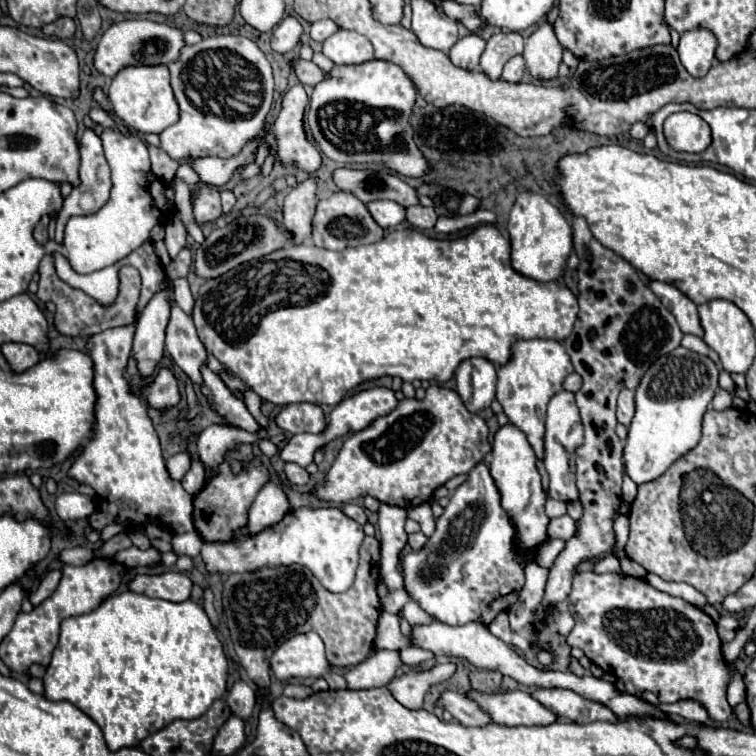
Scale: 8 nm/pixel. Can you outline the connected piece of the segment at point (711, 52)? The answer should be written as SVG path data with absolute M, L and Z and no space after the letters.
M689 30L681 36L677 52L685 70L691 76L701 78L711 68L711 62L715 58L715 46L715 36L709 30Z

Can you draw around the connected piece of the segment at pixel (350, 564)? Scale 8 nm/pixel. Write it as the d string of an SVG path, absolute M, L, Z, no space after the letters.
M299 508L287 512L281 522L271 528L261 530L259 534L249 536L243 542L227 544L203 544L201 556L207 572L211 574L237 574L237 572L255 572L275 566L305 566L329 592L345 592L353 580L359 564L359 546L365 538L363 526L343 514L341 508Z

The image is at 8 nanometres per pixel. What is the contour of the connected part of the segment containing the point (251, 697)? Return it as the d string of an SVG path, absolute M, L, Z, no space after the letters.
M237 680L227 694L227 704L229 704L231 712L243 720L251 716L255 702L257 702L255 690L249 684L245 684L243 680Z

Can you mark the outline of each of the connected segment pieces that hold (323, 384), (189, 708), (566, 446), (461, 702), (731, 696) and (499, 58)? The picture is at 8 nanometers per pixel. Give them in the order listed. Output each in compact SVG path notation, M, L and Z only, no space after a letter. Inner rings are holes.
M491 224L477 226L469 236L455 238L455 240L435 240L435 238L429 238L429 236L417 232L417 230L393 230L383 240L379 240L375 244L345 248L341 252L317 248L313 244L311 246L309 244L285 246L283 250L271 252L269 256L263 256L259 260L251 260L251 262L239 264L237 268L225 272L219 278L207 280L199 288L199 296L195 300L191 318L195 322L197 334L199 334L201 342L205 344L207 352L213 354L219 362L223 362L235 376L239 376L263 400L275 402L279 406L287 406L287 404L293 404L293 402L313 402L313 404L319 404L319 406L323 406L323 404L335 406L335 404L339 404L345 398L345 394L349 390L353 390L361 382L371 380L371 378L379 378L379 376L385 376L385 374L387 376L399 376L405 382L433 380L437 384L443 384L443 382L447 382L453 376L455 368L465 358L483 356L483 358L487 358L491 362L503 364L503 362L507 362L507 358L511 358L509 348L511 348L511 344L515 340L521 340L521 338L551 338L551 340L561 340L563 342L573 330L573 324L575 324L577 312L579 312L575 294L565 284L559 284L559 282L535 282L531 278L525 278L525 276L517 274L511 268L509 250L511 250L509 240L503 238L499 234L499 230L495 226L491 226ZM297 286L299 286L299 290L307 290L307 294L313 296L313 298L317 294L321 294L321 296L317 296L315 300L307 302L303 298L307 294L297 294Z
M129 590L109 596L89 614L61 622L59 646L45 670L43 686L47 700L67 700L95 720L105 734L109 750L117 752L125 746L137 746L151 732L165 728L173 720L191 720L205 714L213 700L221 698L227 690L227 658L203 606L193 600L175 604L147 598Z
M559 392L549 400L547 406L547 418L545 418L545 468L549 472L551 484L549 484L549 498L563 500L563 502L573 502L579 498L579 490L575 486L575 468L571 470L576 458L576 449L583 442L583 425L579 418L579 408L575 404L575 394L573 392Z
M443 692L437 700L437 706L451 712L451 716L465 726L485 726L491 722L491 718L487 718L487 714L483 714L483 710L475 706L475 702L471 702L459 692Z
M729 664L729 672L731 672L731 680L727 684L727 702L731 708L735 708L737 704L741 704L745 700L745 684L733 664Z
M499 32L487 40L487 48L481 56L481 68L489 78L499 78L505 62L523 52L523 36L519 32Z

